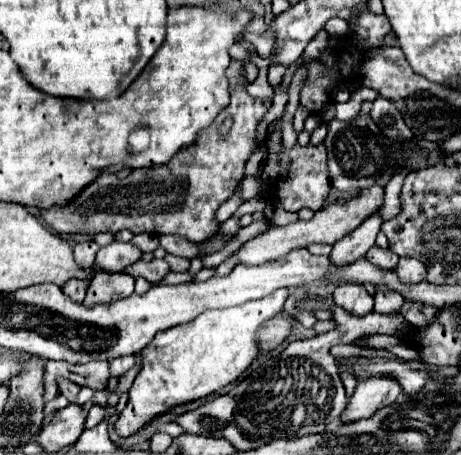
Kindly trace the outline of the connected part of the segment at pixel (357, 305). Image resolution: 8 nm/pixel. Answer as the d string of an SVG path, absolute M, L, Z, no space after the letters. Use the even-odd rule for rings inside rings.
M342 284L334 290L334 302L352 314L368 314L374 308L372 294L362 284Z

